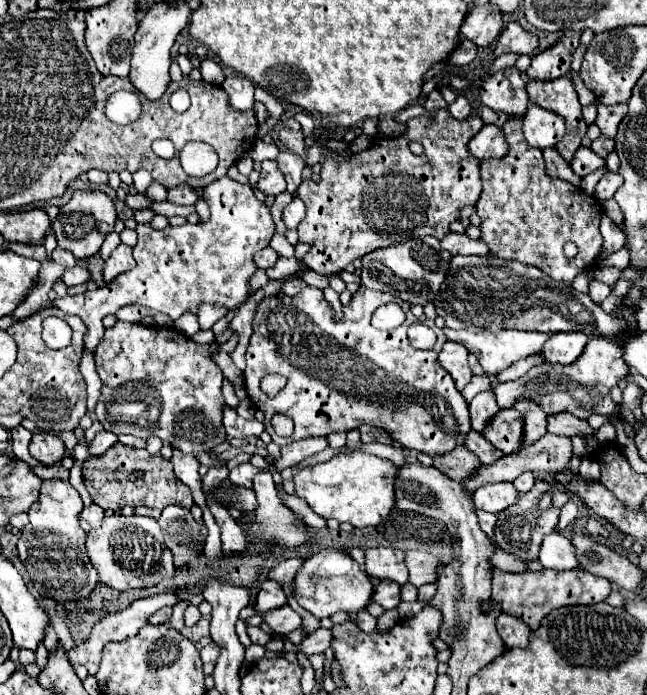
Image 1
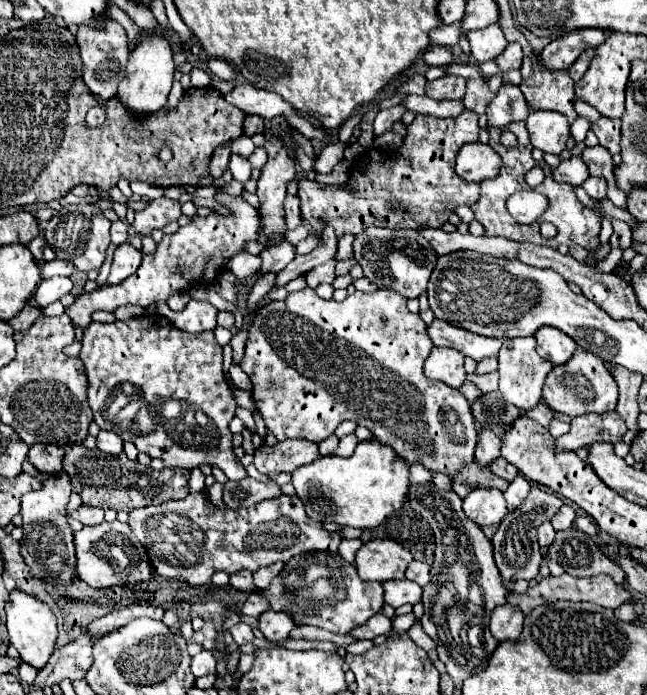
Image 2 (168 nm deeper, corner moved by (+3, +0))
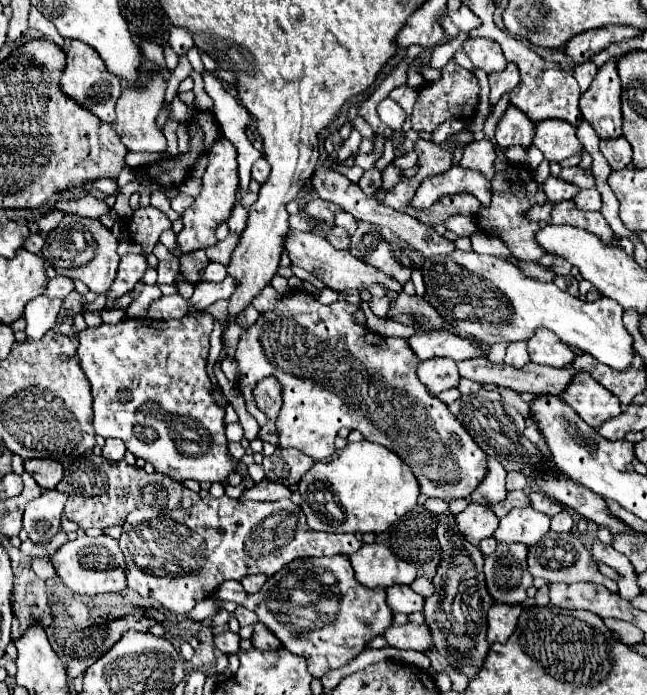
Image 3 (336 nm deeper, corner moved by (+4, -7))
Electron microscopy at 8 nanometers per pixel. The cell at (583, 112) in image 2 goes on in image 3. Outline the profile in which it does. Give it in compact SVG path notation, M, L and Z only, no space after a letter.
M582 121L582 123L576 127L576 137L578 137L578 141L584 145L584 149L586 149L590 155L600 153L600 149L598 149L600 137L596 135L594 127L592 127L588 121Z

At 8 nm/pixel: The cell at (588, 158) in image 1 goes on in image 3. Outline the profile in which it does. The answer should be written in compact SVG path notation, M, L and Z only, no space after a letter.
M548 177L544 183L544 193L550 199L550 203L558 203L564 199L574 199L574 195L580 189L568 181L562 181L560 177Z

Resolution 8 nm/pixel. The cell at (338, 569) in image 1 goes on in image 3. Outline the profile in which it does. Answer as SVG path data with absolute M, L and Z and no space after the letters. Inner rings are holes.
M336 555L330 557L330 567L328 567L334 575L336 575L336 583L340 589L340 605L338 611L334 615L330 613L322 613L320 607L278 607L276 599L268 599L268 593L246 593L244 587L238 581L228 581L218 589L218 597L226 599L226 601L234 601L236 605L242 605L250 611L254 611L260 619L260 623L264 623L280 641L282 645L296 653L296 655L304 655L308 659L308 667L312 671L312 675L322 677L326 671L330 669L338 669L342 665L346 665L348 661L352 661L356 655L362 653L364 645L376 637L382 635L384 629L392 623L392 611L388 611L386 599L384 599L384 589L368 589L362 583L358 583L354 579L354 571L348 563L348 559L344 555ZM370 601L372 601L372 629L366 623L366 611L370 611Z

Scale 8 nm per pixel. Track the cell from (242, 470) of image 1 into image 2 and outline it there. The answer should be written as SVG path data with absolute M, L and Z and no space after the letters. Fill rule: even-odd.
M143 314L129 320L115 320L111 324L91 322L83 330L79 358L83 360L89 378L89 406L97 426L101 430L117 432L125 442L133 442L139 452L163 460L167 468L193 470L207 462L209 466L221 468L229 480L243 480L247 474L239 458L233 454L233 434L229 432L229 422L235 416L237 404L231 388L223 380L221 352L223 348L215 342L211 330L191 336L159 314ZM123 382L133 384L135 392L149 410L151 432L145 432L137 426L125 428L115 424L115 416L109 408ZM167 398L197 406L197 410L207 416L207 424L199 420L193 430L177 430L173 424L165 424L161 404L167 402ZM123 430L129 430L131 436L125 436Z

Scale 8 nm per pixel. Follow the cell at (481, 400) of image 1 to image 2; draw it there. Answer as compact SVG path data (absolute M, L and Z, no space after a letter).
M483 430L479 434L479 442L477 442L477 450L475 450L475 460L483 468L489 468L489 464L493 464L493 460L497 460L499 456L501 456L501 440L491 430Z

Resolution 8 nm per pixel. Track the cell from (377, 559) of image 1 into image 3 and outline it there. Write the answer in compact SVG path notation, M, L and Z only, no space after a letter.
M372 543L362 545L350 555L350 563L356 579L364 587L390 587L410 585L416 579L416 567L410 561L396 557L388 547Z

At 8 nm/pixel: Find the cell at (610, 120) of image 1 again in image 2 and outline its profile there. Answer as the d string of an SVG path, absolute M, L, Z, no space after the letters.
M601 116L597 122L593 122L591 130L597 134L599 144L609 150L609 154L621 152L621 120L609 120Z

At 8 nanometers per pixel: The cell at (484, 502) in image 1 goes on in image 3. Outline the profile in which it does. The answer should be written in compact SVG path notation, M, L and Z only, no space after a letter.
M470 503L462 513L456 515L460 533L464 535L464 539L468 539L474 545L494 535L498 521L500 519L486 505L480 505L480 503Z

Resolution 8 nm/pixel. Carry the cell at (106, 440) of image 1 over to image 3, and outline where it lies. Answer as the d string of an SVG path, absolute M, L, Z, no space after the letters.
M106 439L104 447L102 447L102 457L104 459L120 461L120 459L124 459L124 453L126 453L126 447L120 439Z

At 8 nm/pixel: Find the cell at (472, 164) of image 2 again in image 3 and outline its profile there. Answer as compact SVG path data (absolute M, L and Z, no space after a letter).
M456 165L456 167L448 169L446 173L428 177L418 187L418 191L412 199L412 205L416 209L426 209L432 203L436 203L442 195L456 195L456 193L470 193L482 205L486 205L492 195L492 187L490 187L490 181L480 171Z

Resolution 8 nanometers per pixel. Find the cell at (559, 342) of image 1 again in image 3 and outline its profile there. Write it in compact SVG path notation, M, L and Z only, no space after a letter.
M536 331L532 339L528 339L528 351L530 359L538 365L550 365L550 367L568 367L574 361L574 353L568 345L560 343L552 331Z

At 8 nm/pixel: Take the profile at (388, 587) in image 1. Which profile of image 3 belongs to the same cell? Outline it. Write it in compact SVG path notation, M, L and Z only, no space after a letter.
M396 585L396 587L388 587L386 589L386 603L394 613L414 613L414 611L422 611L424 599L414 593L408 585Z

